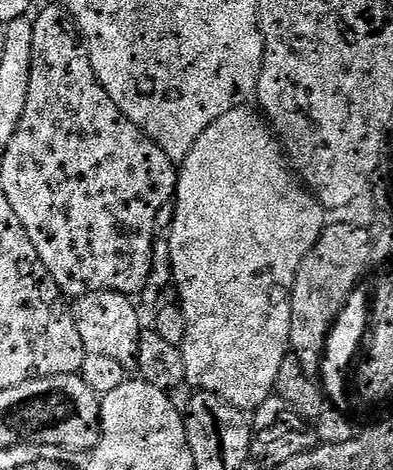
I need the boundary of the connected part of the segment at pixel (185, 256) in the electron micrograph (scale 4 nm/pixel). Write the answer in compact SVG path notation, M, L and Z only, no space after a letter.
M239 105L231 107L228 113L224 113L216 121L207 123L204 133L200 133L200 137L197 141L190 146L190 151L186 155L181 156L180 166L178 167L178 185L174 193L172 200L172 208L174 207L174 220L170 223L170 267L174 270L174 283L178 286L178 298L177 302L180 304L180 308L183 315L183 321L186 323L186 332L183 335L183 341L180 344L181 360L182 360L182 373L185 382L190 382L192 386L198 387L199 392L205 393L207 396L215 397L219 395L224 402L230 407L235 407L238 411L247 411L247 413L253 413L258 410L259 407L263 407L270 398L275 394L274 386L276 385L276 377L280 373L280 365L284 361L284 357L291 350L290 345L290 290L294 284L294 278L296 273L300 269L300 265L304 261L306 254L314 248L316 241L321 237L323 229L328 225L327 208L323 207L309 191L306 190L305 186L296 178L295 172L288 166L287 160L284 158L284 152L271 128L268 126L265 118L253 106L250 105Z

